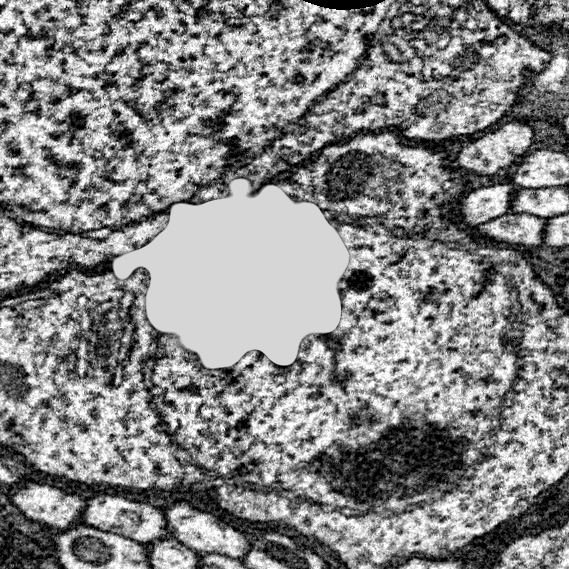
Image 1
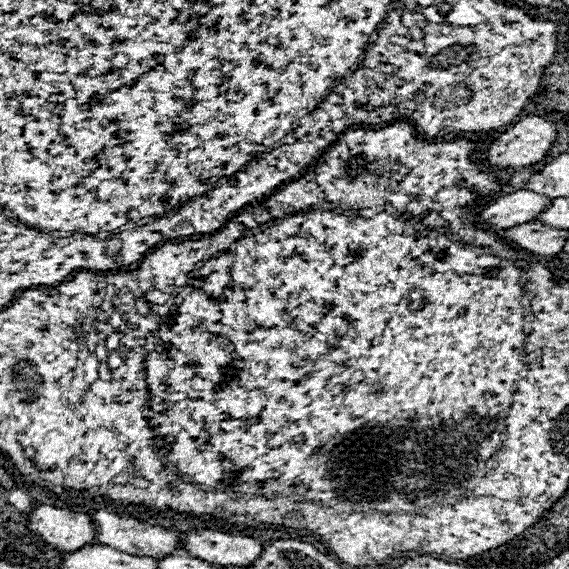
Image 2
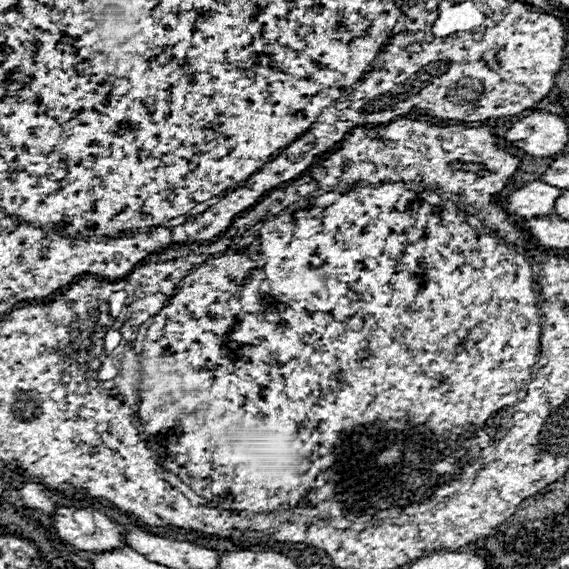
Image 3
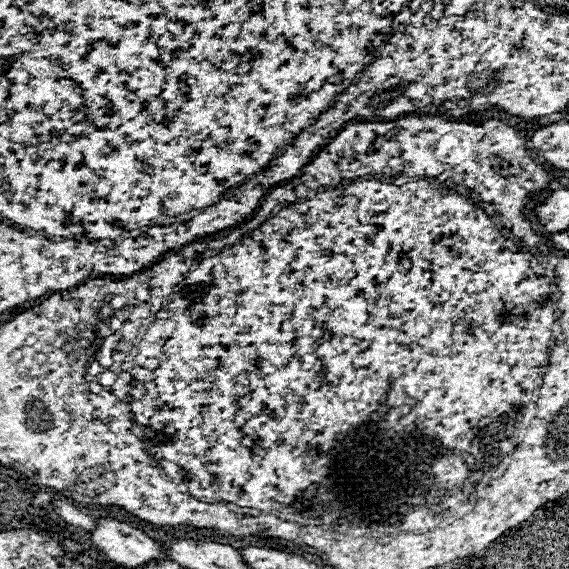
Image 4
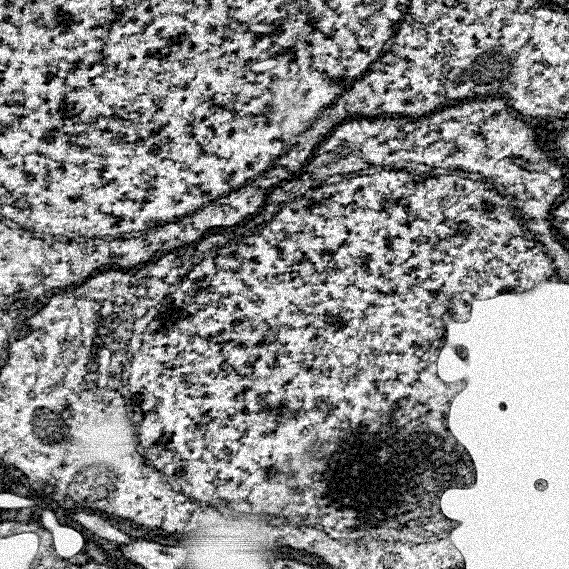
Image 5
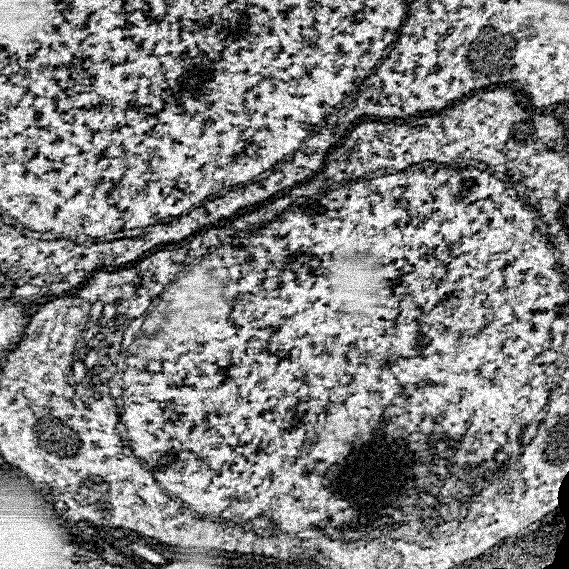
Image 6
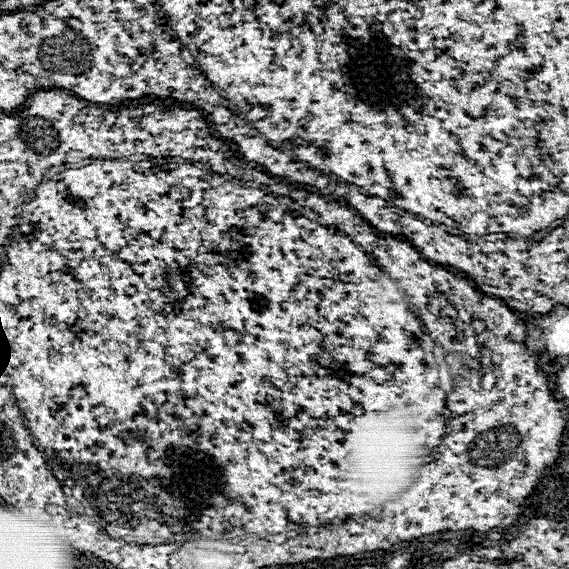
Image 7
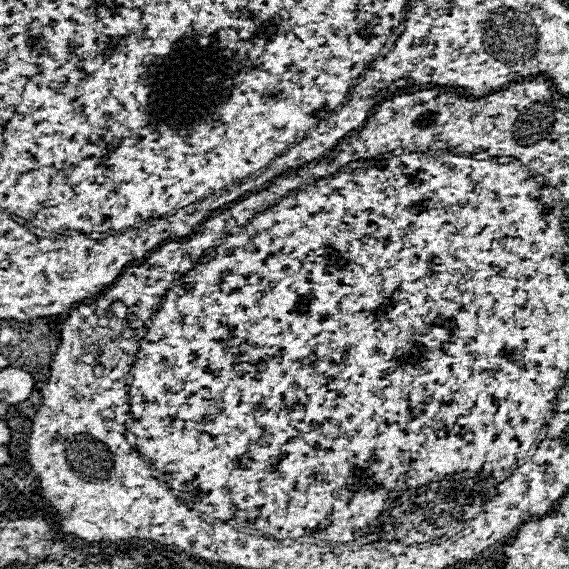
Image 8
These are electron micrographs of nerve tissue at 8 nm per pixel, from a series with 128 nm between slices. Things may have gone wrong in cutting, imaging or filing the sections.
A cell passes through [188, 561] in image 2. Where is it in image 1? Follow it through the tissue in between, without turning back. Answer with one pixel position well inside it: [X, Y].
[170, 559]

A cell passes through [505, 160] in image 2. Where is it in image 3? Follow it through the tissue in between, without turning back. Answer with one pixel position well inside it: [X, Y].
[540, 134]

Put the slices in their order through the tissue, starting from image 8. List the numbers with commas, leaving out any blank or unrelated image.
8, 7, 6, 5, 4, 3, 2, 1

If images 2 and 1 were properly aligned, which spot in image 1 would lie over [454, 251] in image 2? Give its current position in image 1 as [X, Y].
[452, 245]

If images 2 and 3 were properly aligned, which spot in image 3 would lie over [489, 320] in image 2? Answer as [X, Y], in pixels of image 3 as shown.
[490, 321]

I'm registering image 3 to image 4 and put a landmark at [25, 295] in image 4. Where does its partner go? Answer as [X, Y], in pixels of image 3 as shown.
[26, 294]

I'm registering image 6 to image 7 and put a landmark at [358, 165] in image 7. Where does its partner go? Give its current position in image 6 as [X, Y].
[206, 175]

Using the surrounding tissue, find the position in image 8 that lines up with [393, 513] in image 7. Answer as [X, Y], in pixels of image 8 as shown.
[176, 512]

